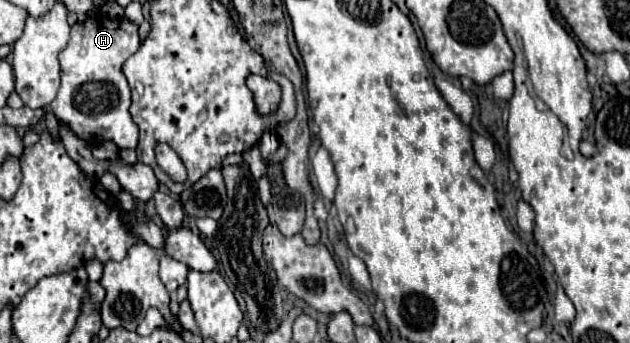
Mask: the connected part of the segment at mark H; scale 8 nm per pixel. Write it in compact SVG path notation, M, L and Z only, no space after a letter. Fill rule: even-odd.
M87 17L71 27L69 45L59 53L61 89L53 103L43 107L89 145L113 141L119 149L137 149L139 127L129 115L131 89L121 71L123 63L141 47L139 25L127 19Z

